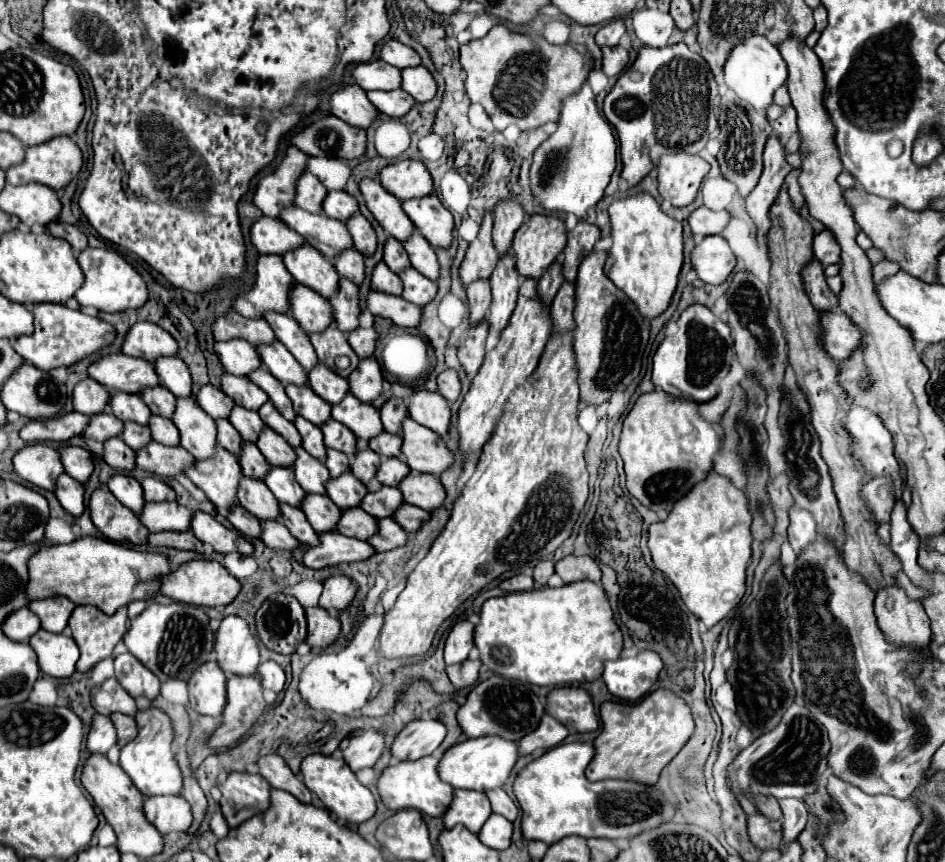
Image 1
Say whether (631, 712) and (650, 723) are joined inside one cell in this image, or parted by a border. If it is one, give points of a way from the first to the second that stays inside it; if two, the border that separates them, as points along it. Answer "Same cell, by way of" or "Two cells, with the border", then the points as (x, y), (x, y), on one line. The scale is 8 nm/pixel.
Same cell, by way of (641, 715)

